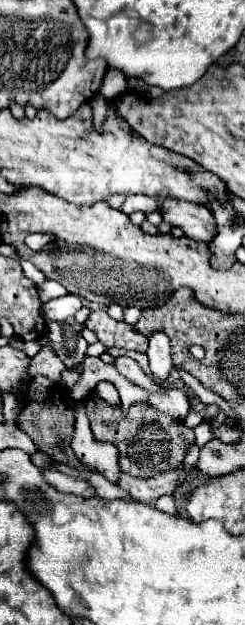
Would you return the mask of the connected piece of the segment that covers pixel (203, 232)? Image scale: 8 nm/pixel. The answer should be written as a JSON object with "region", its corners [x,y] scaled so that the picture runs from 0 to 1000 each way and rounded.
{"region":[[[637,315],[637,322],[669,354],[751,366],[759,379],[857,389],[882,376],[882,357],[849,331],[710,315]]]}

